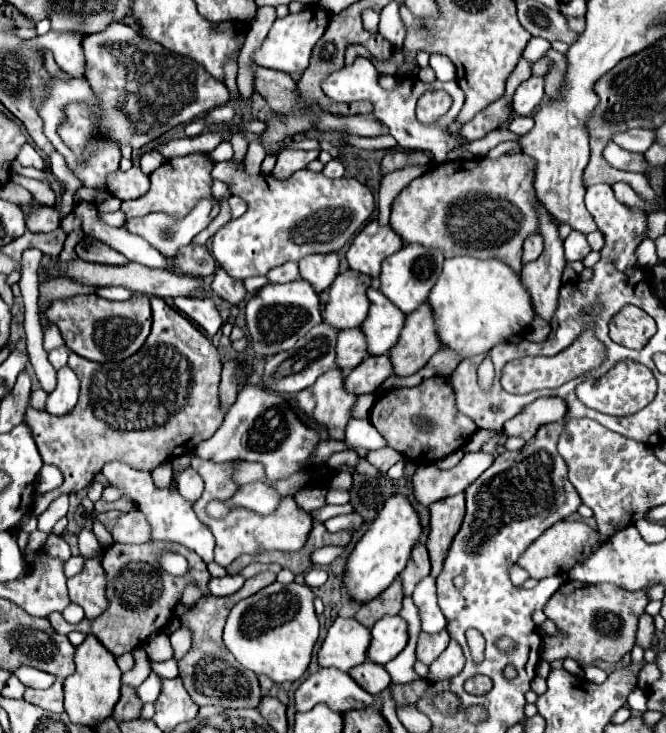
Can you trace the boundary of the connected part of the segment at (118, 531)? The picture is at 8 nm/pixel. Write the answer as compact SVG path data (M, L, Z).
M134 508L116 520L112 528L112 536L114 542L120 544L144 544L150 541L151 527L146 516L138 508Z

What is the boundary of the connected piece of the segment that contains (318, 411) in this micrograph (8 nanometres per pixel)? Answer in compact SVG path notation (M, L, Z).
M340 368L328 370L314 386L304 388L296 394L296 402L304 414L314 418L322 428L326 428L328 438L344 440L344 428L348 424L350 408L356 396L342 388L344 374Z

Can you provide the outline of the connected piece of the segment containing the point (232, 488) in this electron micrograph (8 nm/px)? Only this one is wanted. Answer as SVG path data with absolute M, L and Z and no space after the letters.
M198 456L192 458L192 468L204 478L206 488L202 498L194 504L194 512L198 516L198 520L202 524L206 524L206 502L210 502L212 498L220 498L220 500L228 500L234 496L234 492L238 490L238 484L232 480L232 472L236 468L236 460L234 462L224 462L224 464L212 464L208 460L200 460Z

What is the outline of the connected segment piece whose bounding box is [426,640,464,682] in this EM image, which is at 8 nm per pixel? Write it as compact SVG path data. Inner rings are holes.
M450 640L448 648L428 666L430 672L426 676L428 682L434 682L434 680L440 680L440 678L452 678L456 676L458 672L462 672L464 668L464 654L462 654L462 648ZM432 674L432 676L430 676Z

